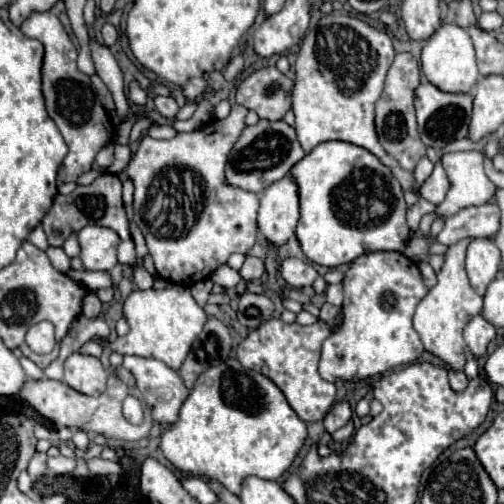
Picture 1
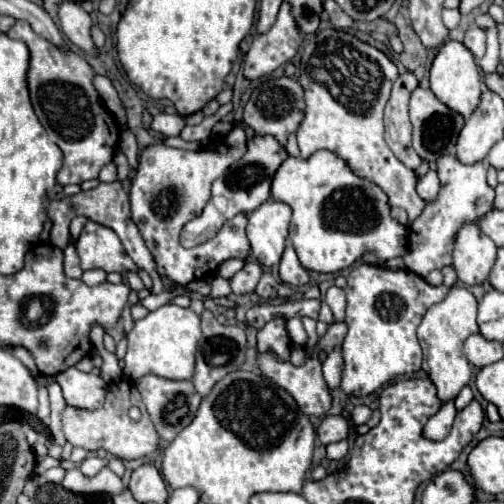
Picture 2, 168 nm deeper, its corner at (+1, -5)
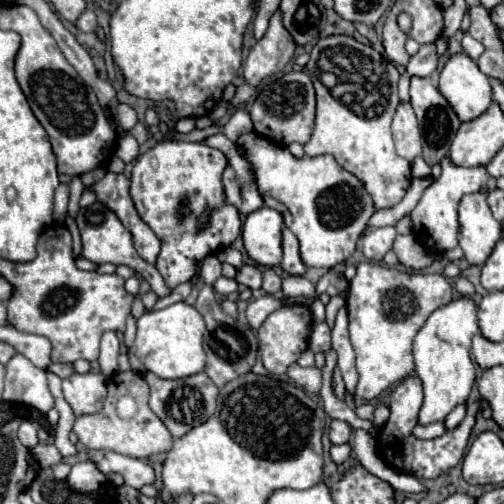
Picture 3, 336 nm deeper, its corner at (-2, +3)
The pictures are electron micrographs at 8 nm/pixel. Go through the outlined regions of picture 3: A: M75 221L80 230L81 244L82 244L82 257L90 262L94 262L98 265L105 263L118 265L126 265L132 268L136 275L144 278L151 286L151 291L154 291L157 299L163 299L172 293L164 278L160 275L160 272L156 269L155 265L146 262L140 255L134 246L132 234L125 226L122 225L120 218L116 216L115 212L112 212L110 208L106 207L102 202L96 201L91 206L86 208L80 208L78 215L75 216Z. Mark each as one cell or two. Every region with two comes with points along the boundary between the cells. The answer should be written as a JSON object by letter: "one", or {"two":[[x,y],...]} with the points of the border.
{"A":"one"}

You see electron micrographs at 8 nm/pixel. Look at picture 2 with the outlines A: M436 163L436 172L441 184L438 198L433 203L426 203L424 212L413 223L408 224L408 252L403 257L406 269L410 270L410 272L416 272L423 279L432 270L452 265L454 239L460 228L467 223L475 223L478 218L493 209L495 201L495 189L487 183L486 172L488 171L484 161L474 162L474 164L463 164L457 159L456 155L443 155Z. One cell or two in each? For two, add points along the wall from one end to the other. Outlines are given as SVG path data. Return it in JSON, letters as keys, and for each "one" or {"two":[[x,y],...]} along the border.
{"A":"one"}

